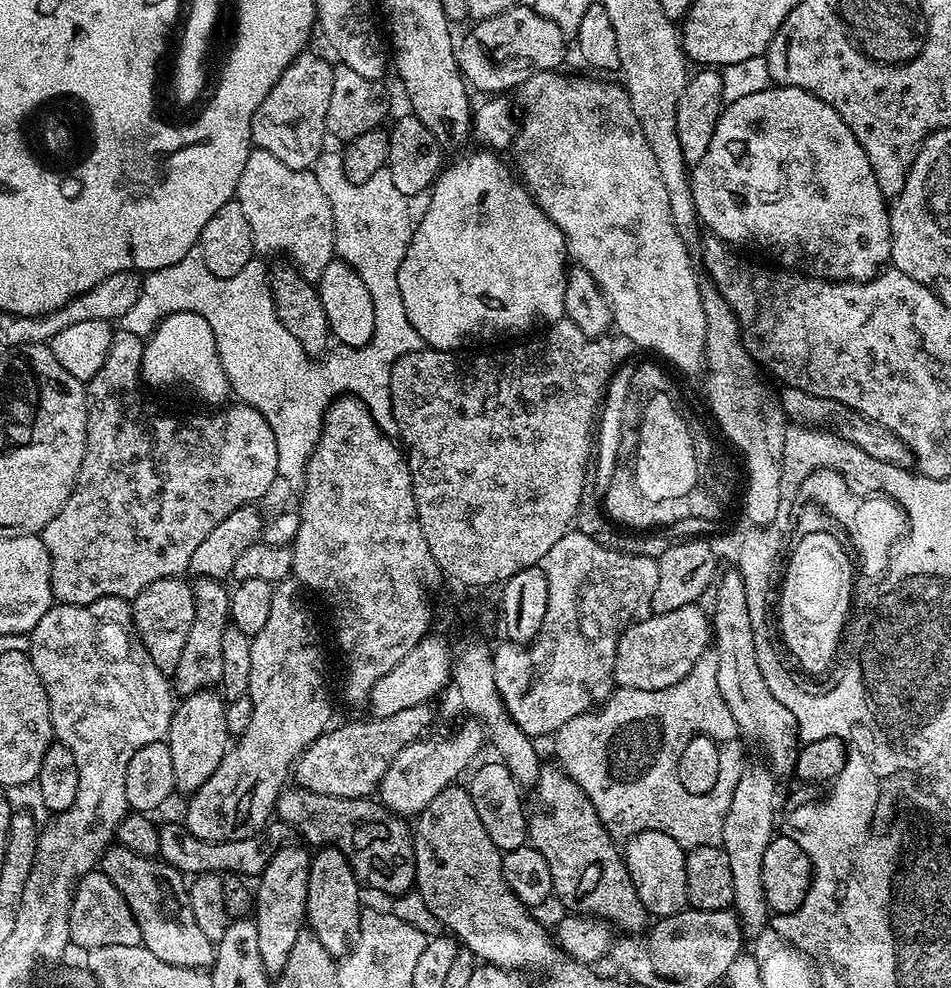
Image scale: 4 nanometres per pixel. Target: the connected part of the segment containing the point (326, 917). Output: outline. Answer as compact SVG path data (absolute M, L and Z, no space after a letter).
M324 846L320 853L313 855L308 870L308 915L306 924L318 942L334 958L343 957L348 948L348 938L360 931L361 885L344 855L335 846Z

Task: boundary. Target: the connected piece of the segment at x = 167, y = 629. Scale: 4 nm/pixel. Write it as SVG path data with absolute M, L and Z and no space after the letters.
M174 576L150 582L150 586L142 589L131 601L130 607L131 627L150 654L154 666L163 676L175 677L178 658L182 658L182 646L186 646L186 634L190 634L190 622L194 622L192 584Z

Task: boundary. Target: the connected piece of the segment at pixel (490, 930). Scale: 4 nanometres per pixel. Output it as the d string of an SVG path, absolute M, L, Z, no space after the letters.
M467 787L441 788L420 813L414 824L414 858L416 859L416 883L418 897L425 904L430 916L440 920L443 927L463 947L469 948L477 961L492 964L495 968L540 968L544 960L558 956L553 937L535 920L533 913L506 886L500 869L500 849L490 842L490 836L474 810L472 793Z

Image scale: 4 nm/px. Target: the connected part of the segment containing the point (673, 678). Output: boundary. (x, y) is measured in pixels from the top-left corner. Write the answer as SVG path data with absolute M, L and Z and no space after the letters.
M699 603L687 604L678 610L670 610L647 618L637 619L628 625L620 634L616 643L616 663L614 665L614 680L619 687L634 690L662 690L674 686L705 655L710 648L710 616L707 611L700 609Z

